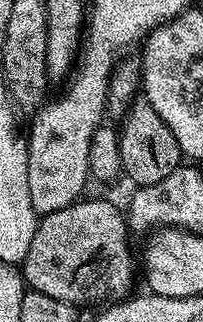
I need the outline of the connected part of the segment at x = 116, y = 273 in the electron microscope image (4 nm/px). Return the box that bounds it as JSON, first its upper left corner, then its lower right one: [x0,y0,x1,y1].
[23,198,133,306]

